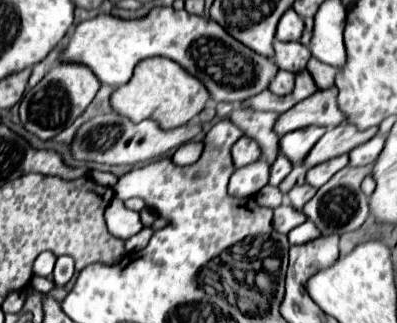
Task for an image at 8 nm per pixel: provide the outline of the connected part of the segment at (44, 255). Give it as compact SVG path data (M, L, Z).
M49 250L41 252L41 254L35 258L35 262L33 262L33 272L35 272L35 276L45 276L45 278L49 278L49 276L53 274L55 260L57 260L57 256L55 256L53 252L49 252Z

